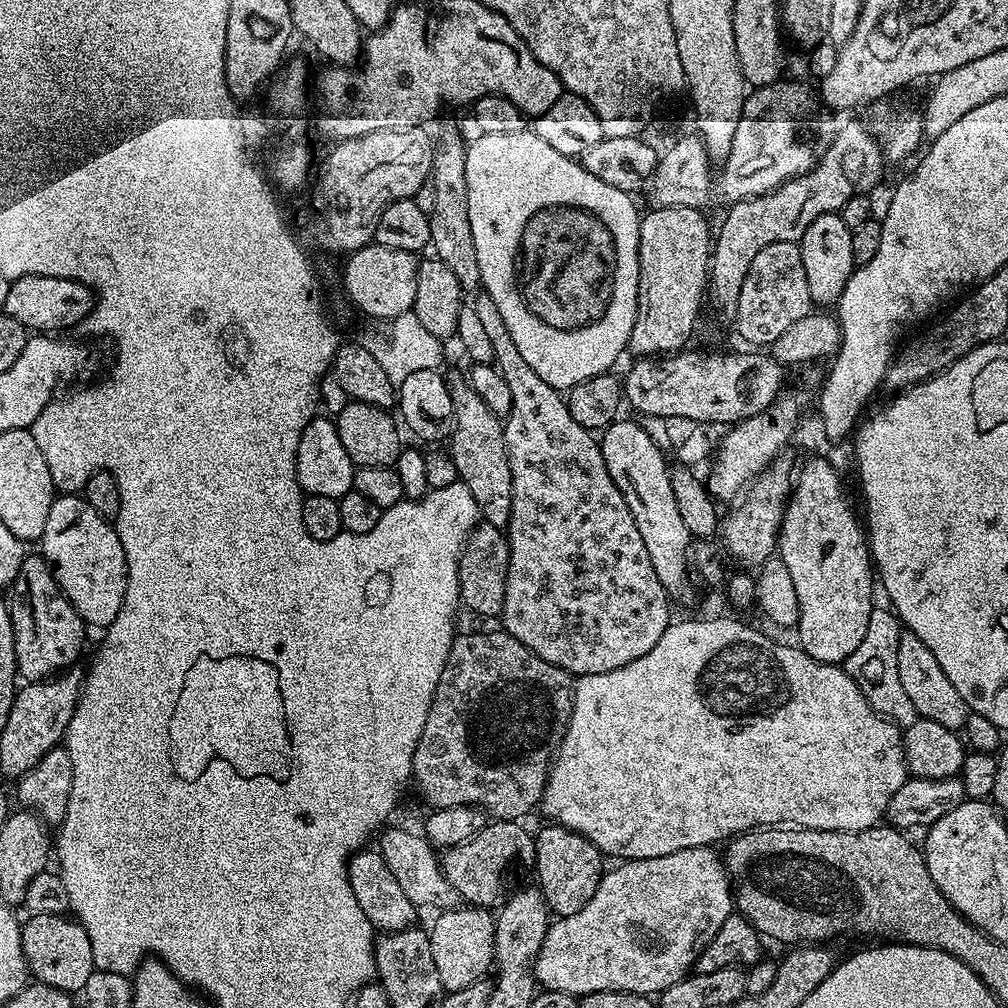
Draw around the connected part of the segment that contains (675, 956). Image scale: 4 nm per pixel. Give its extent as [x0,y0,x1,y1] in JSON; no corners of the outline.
[534,847,734,998]

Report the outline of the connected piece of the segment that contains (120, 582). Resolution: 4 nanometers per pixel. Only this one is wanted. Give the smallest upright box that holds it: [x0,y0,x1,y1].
[38,494,128,630]

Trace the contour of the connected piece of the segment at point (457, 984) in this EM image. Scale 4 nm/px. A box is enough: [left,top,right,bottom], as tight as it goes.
[427,906,496,993]

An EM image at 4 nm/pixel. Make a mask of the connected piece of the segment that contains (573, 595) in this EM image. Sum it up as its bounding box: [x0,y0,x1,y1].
[470,294,670,677]

